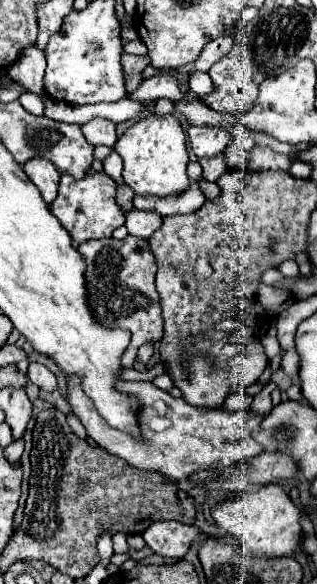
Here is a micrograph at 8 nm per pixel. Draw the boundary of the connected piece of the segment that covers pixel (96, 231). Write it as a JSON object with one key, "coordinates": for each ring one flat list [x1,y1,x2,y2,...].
{"coordinates":[[90,168,84,178,74,178,68,174,62,174,58,196,54,202,48,204,50,212,60,220,60,224,70,232,72,246,78,248,82,242,90,238,110,238,112,232,118,226,124,226,124,212,116,202,116,184,114,180,104,172,96,172]]}

